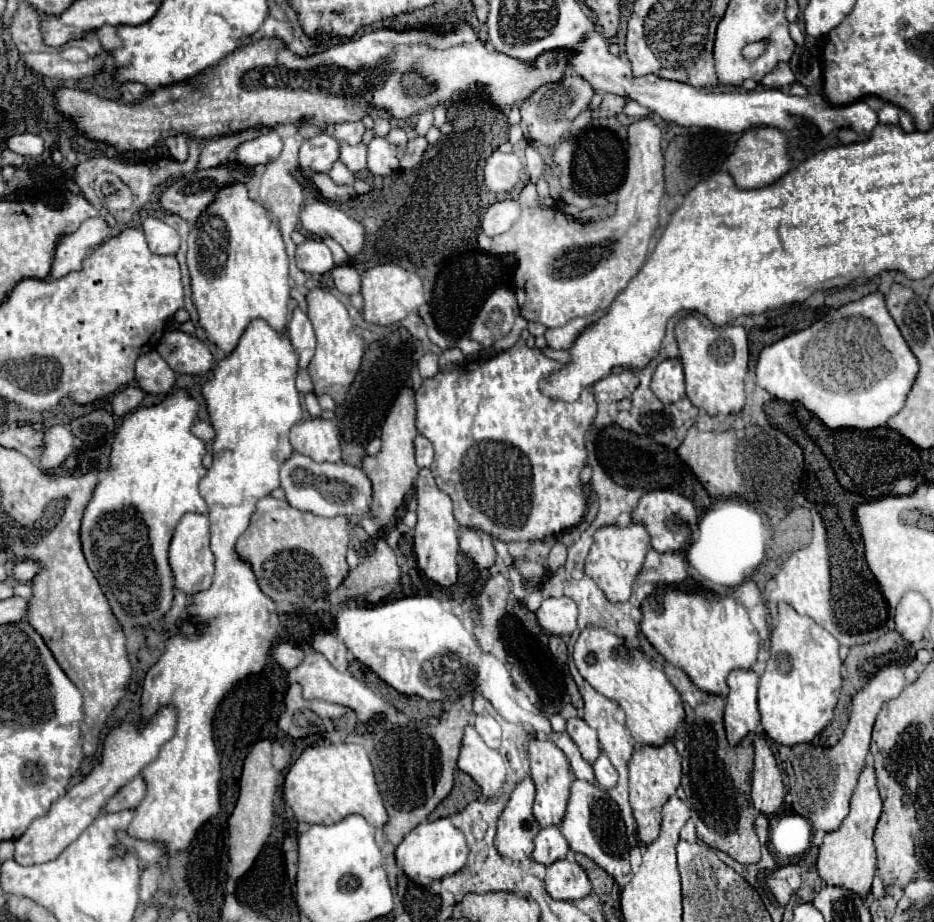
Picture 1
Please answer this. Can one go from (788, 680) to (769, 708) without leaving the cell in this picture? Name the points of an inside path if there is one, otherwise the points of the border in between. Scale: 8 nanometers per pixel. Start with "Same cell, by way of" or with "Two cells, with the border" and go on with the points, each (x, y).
Same cell, by way of (778, 695)

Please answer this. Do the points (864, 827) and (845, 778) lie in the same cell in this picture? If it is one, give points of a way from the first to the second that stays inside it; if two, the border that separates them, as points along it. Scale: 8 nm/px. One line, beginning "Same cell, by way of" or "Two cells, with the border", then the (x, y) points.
Two cells, with the border (825, 833), (837, 830), (844, 821), (844, 818), (848, 816), (850, 800), (856, 789), (858, 778), (864, 766), (869, 763)

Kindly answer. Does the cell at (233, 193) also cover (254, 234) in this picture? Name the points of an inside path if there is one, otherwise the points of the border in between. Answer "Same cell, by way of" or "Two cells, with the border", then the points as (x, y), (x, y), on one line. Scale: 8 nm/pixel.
Same cell, by way of (247, 213)

